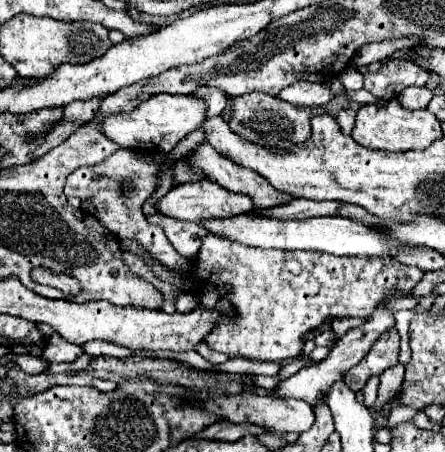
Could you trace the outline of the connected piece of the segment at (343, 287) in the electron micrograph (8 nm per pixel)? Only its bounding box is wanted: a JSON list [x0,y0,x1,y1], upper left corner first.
[178,234,424,362]

